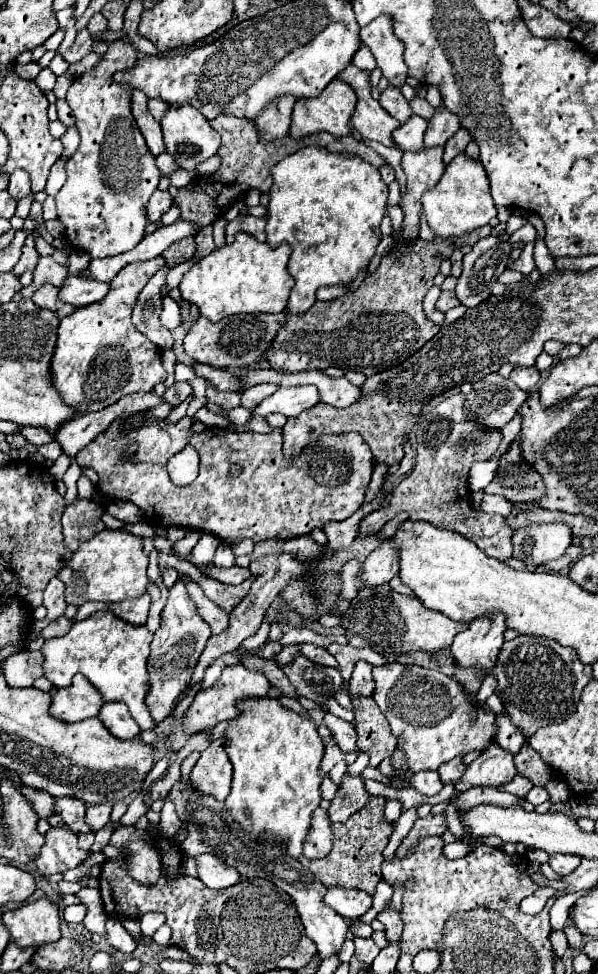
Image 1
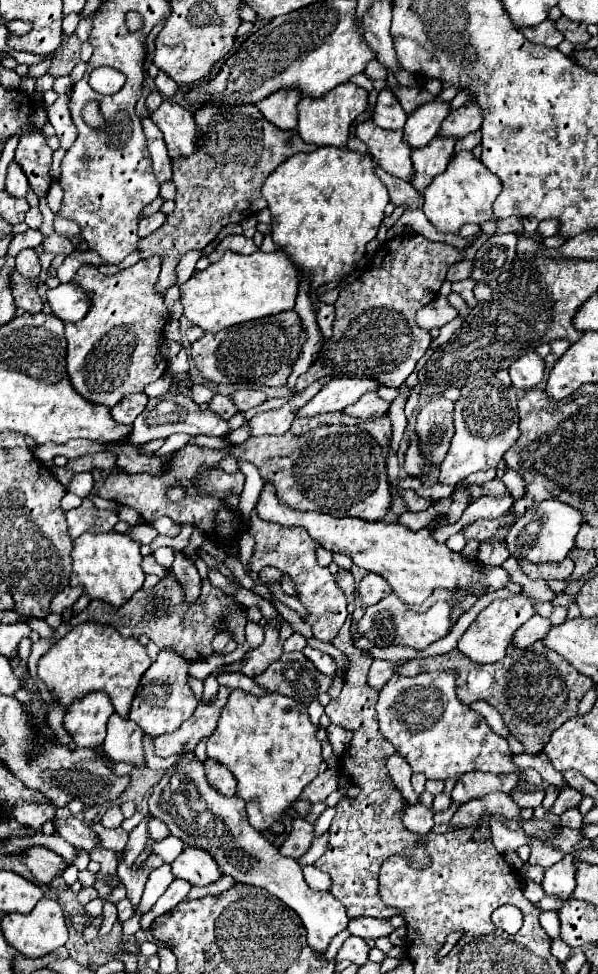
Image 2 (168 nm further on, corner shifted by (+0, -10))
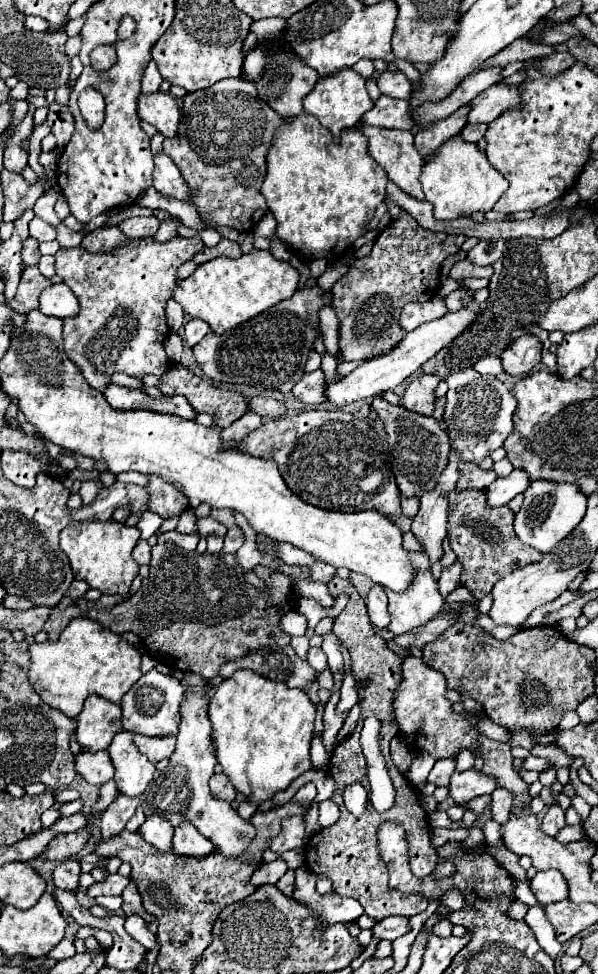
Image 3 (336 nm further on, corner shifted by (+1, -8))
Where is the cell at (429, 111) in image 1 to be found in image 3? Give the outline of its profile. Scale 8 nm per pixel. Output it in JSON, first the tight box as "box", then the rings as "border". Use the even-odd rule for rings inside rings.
{"box":[376,72,412,100],"border":[[[382,72],[382,76],[376,80],[382,94],[398,98],[398,100],[410,100],[412,96],[412,84],[402,72]]]}

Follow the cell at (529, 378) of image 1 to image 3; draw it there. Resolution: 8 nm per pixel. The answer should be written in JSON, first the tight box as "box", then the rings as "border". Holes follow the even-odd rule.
{"box":[502,336,542,378],"border":[[[520,336],[502,354],[502,366],[506,374],[514,378],[528,376],[542,360],[542,342],[536,336]]]}

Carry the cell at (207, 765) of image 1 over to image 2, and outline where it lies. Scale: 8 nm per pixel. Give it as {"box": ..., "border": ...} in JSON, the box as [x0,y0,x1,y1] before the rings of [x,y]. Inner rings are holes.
{"box":[205,760,235,796],"border":[[[205,760],[205,774],[207,774],[207,780],[209,780],[219,792],[223,792],[225,796],[233,796],[233,794],[235,794],[233,774],[231,774],[223,764],[217,764],[215,760]]]}

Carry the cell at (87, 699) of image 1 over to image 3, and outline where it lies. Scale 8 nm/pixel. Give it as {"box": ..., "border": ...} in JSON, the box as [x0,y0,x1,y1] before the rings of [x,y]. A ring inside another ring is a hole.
{"box":[76,694,122,752],"border":[[[90,694],[84,702],[82,714],[76,718],[76,740],[86,752],[106,750],[112,736],[122,728],[120,704],[108,702],[96,694]]]}

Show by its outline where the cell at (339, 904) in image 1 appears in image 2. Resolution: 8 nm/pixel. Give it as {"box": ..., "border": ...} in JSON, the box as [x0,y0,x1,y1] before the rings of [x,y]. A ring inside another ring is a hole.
{"box":[351,918,395,940],"border":[[[361,918],[361,920],[351,920],[351,934],[361,936],[363,940],[377,940],[381,936],[389,936],[395,928],[387,920],[377,920],[377,918]]]}

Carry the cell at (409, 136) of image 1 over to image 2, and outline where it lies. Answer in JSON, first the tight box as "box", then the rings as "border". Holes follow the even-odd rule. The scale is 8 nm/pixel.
{"box":[403,100,451,148],"border":[[[431,100],[421,104],[407,118],[407,124],[403,128],[405,142],[409,142],[411,148],[423,148],[425,144],[429,144],[429,140],[439,132],[441,122],[449,116],[449,112],[451,112],[451,102]]]}

